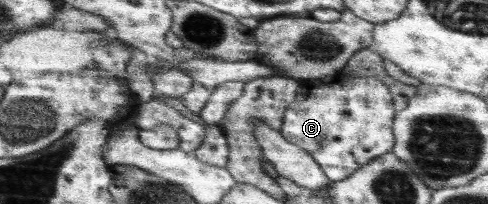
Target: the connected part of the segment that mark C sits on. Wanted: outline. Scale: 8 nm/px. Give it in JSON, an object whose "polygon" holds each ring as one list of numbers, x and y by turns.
{"polygon":[[338,73,320,79,300,80,299,89,293,103,290,103,283,117,280,133,284,139,307,151,318,163,323,173,332,182,341,182,359,168,393,151,395,137,392,131,396,108,389,88,372,77,350,76]]}

